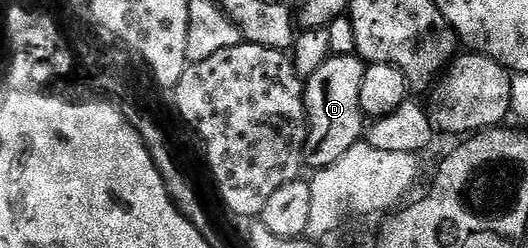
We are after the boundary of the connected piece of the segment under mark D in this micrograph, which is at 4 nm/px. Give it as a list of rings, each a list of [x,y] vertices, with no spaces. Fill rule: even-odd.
[[[329,56],[312,76],[307,77],[304,86],[304,108],[308,112],[302,160],[309,169],[325,168],[350,146],[361,143],[366,132],[366,117],[362,108],[362,78],[365,61],[359,56]]]

